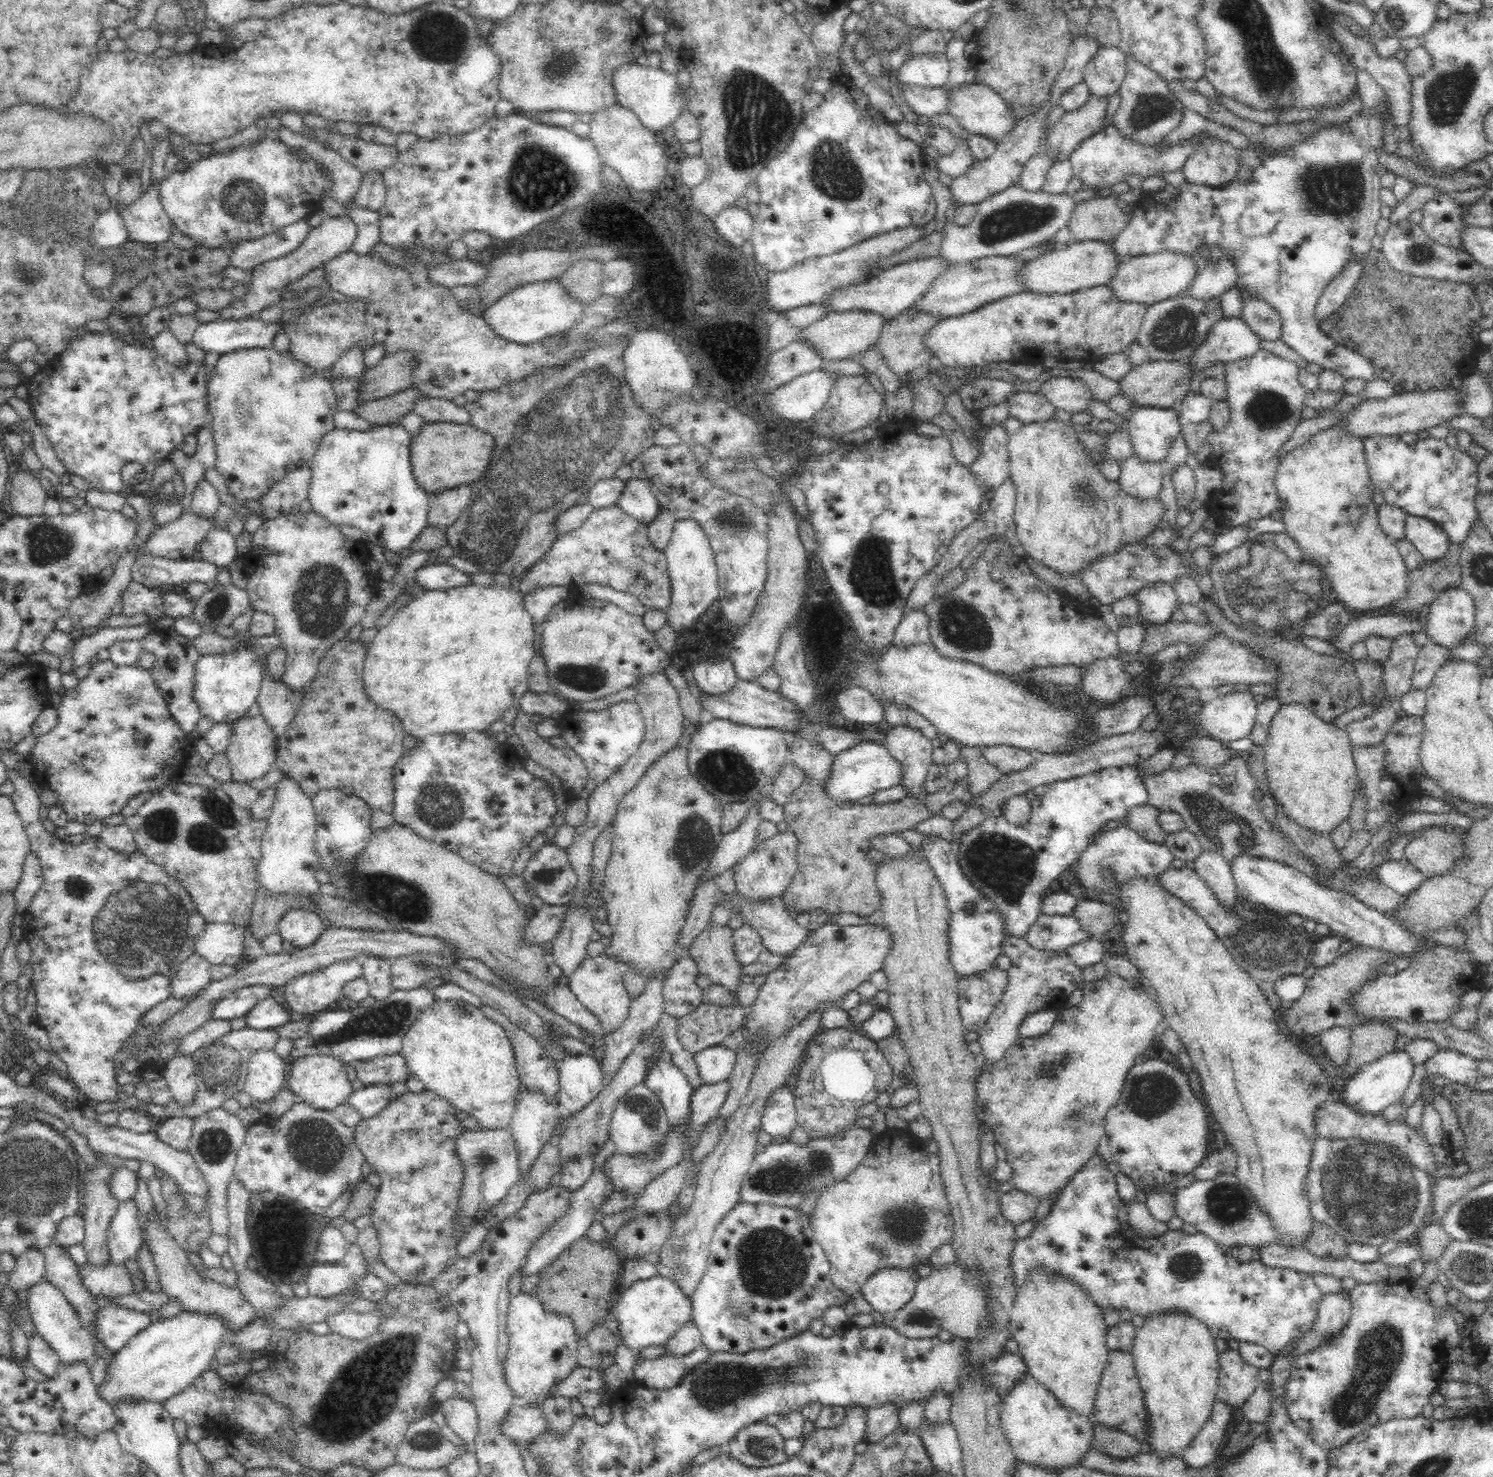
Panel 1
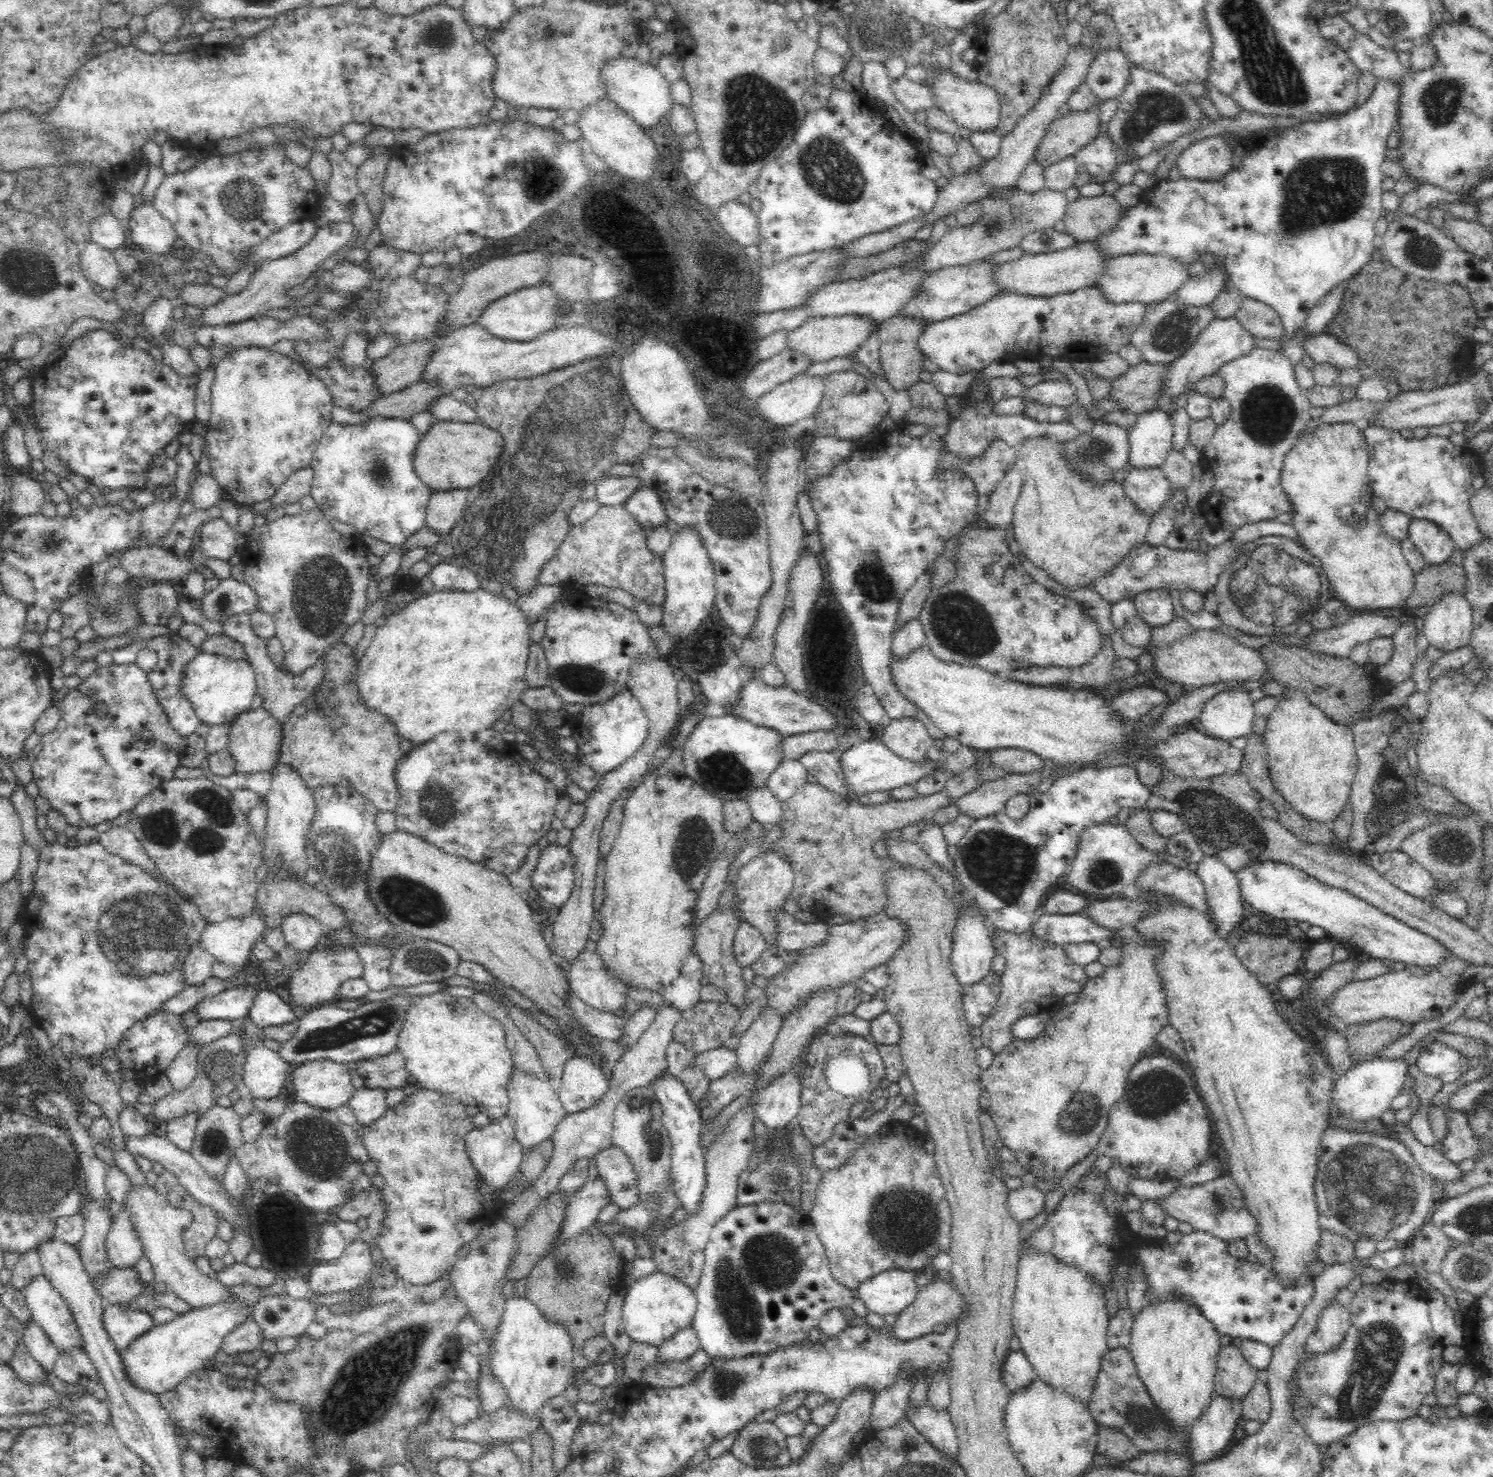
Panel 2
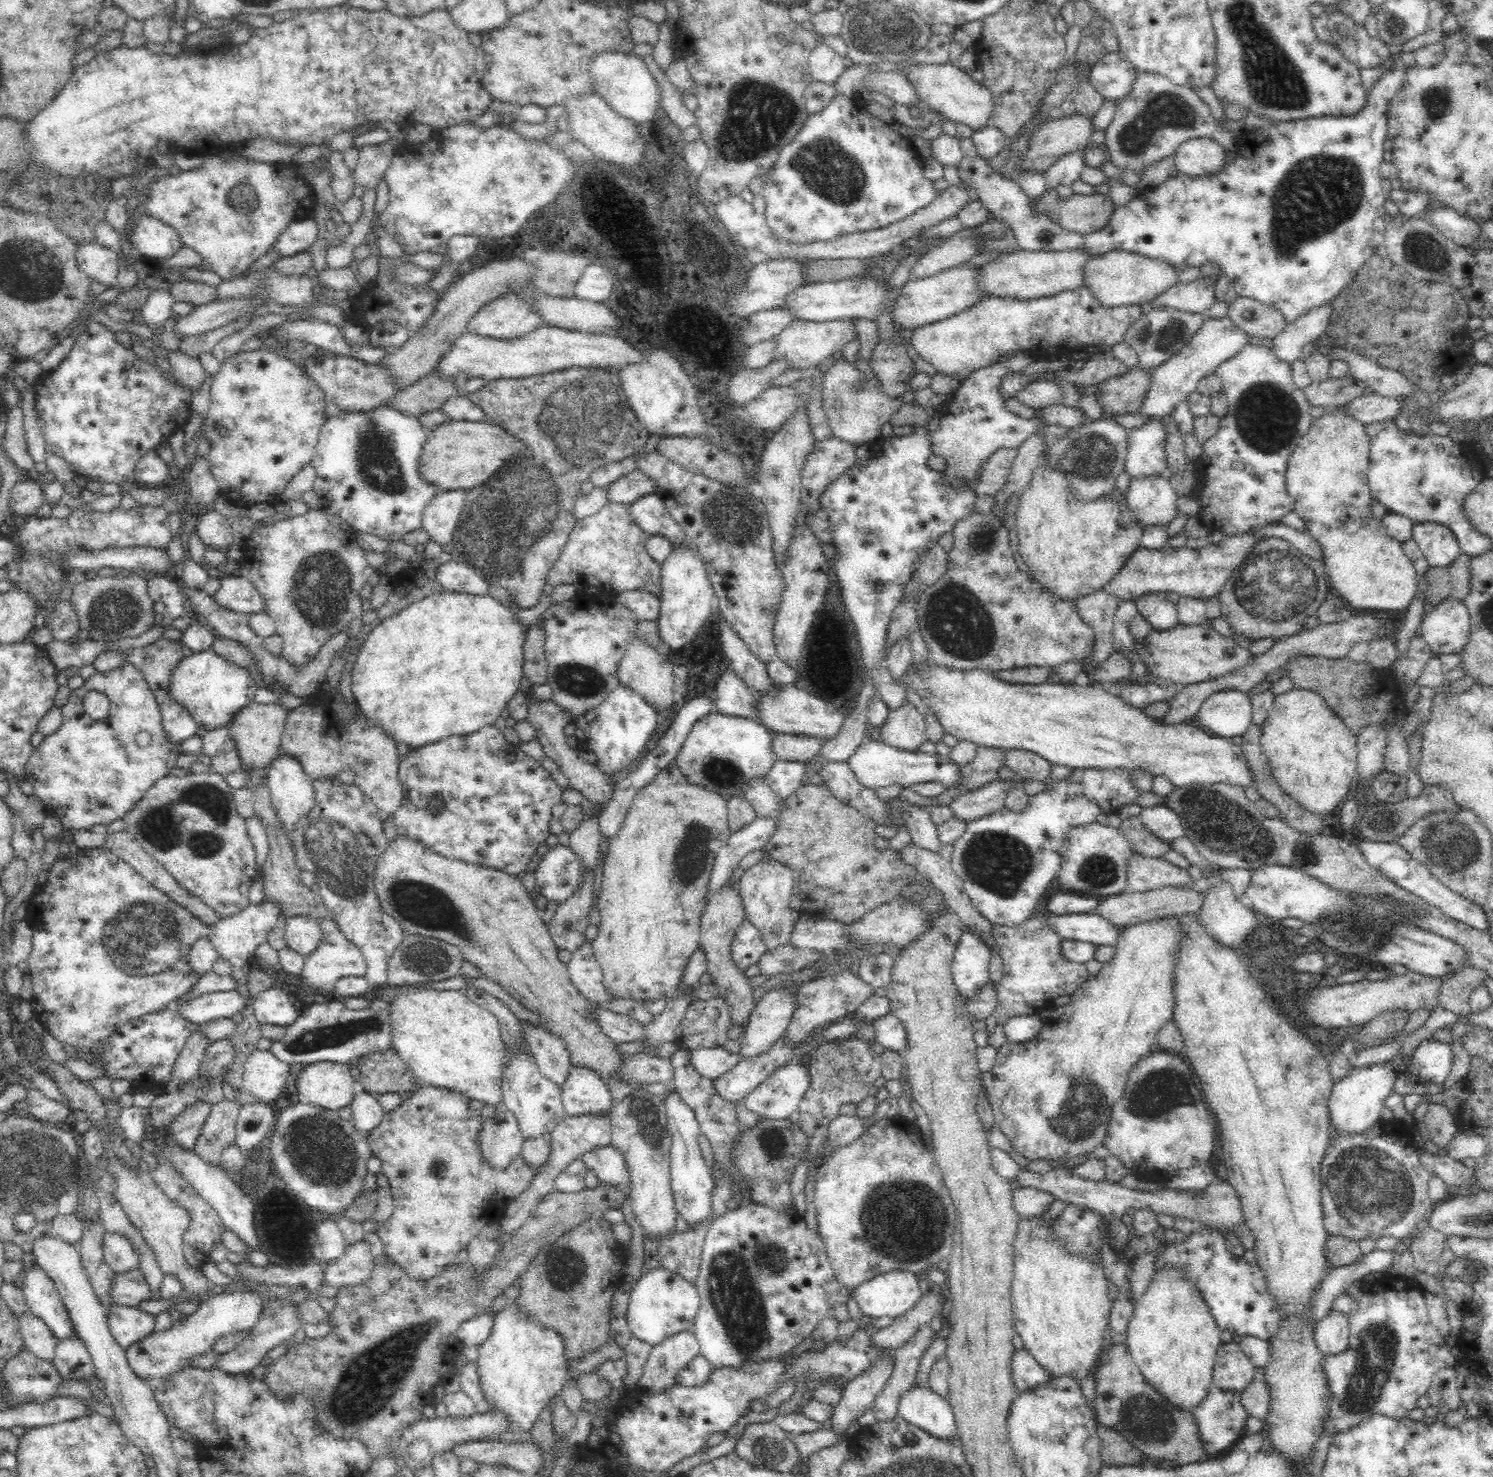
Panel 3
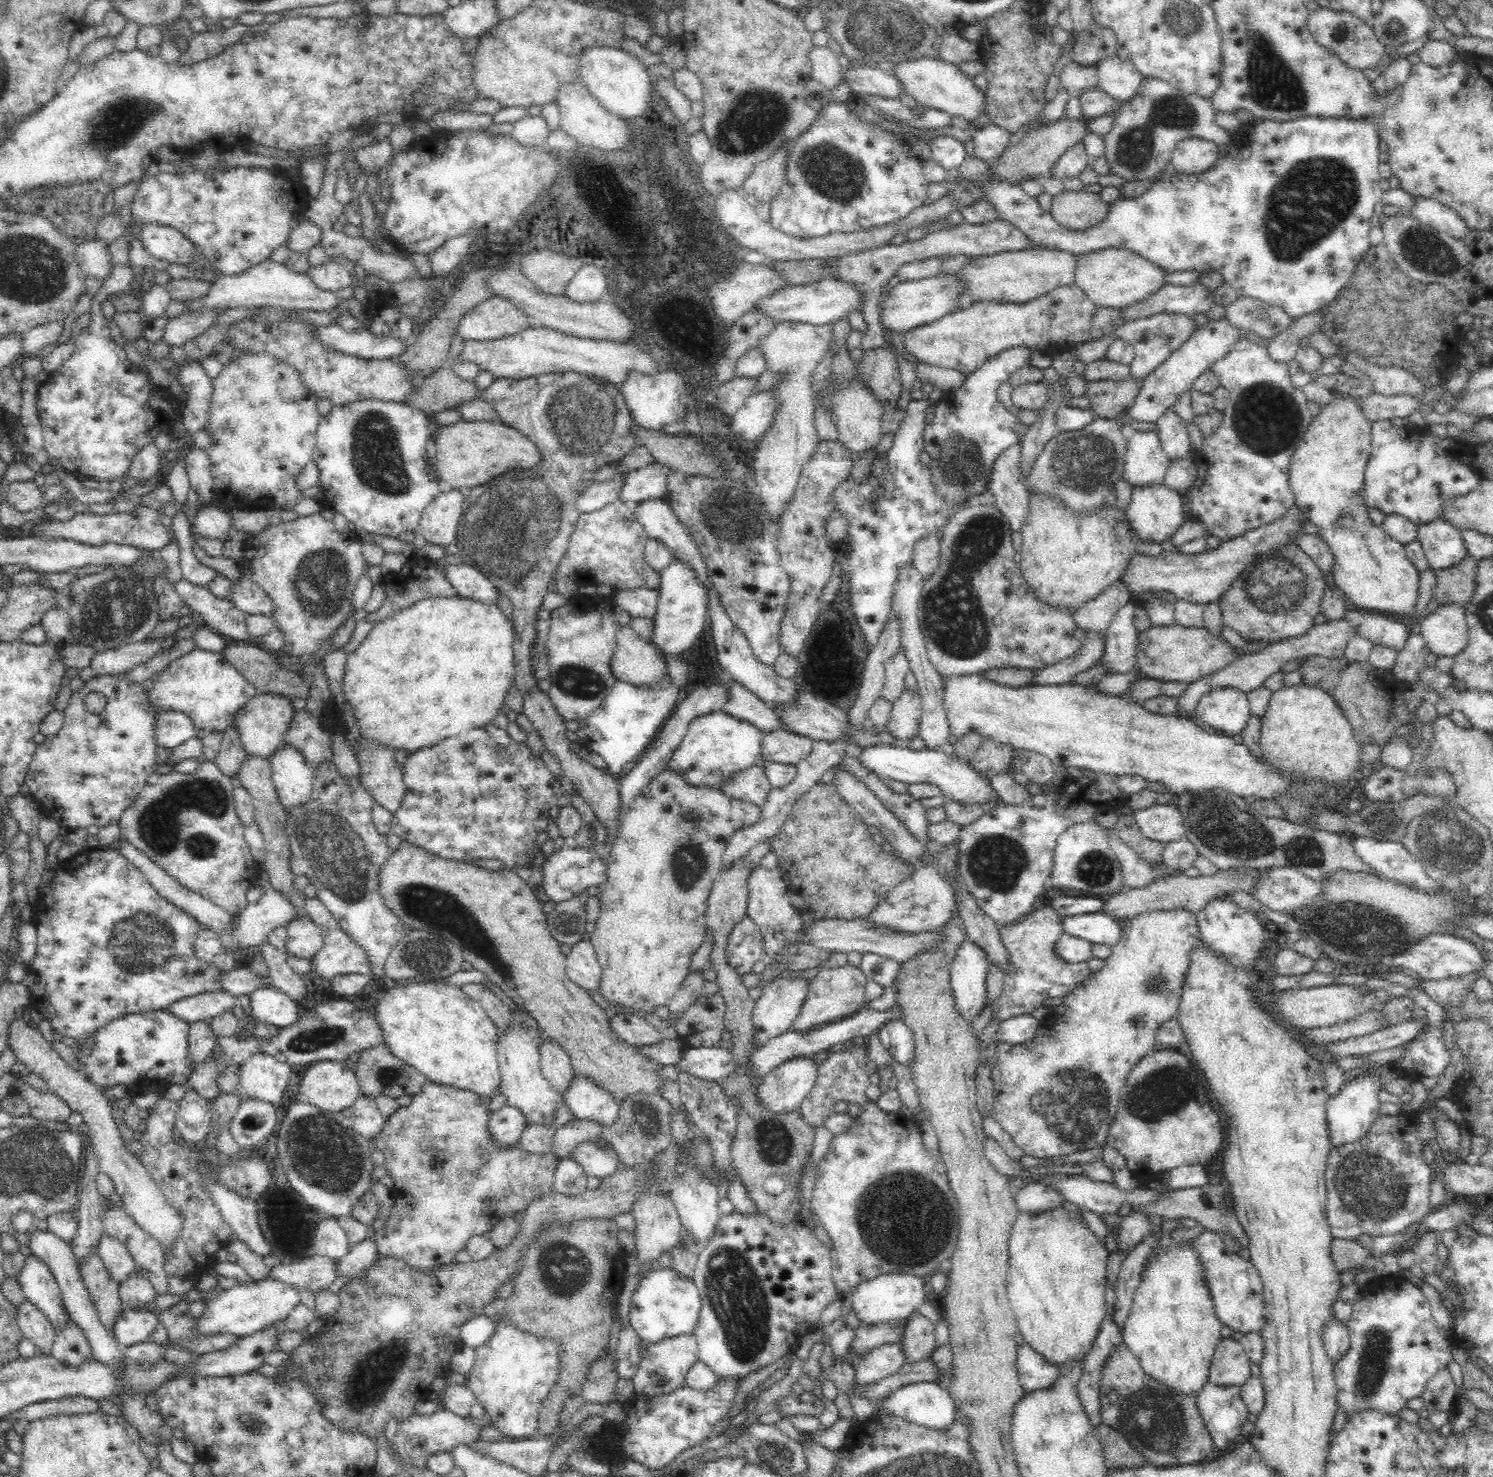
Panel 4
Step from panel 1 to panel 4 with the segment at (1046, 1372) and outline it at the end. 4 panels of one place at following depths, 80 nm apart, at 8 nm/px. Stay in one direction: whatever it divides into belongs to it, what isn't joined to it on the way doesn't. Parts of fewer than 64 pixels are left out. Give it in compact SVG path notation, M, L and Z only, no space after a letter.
M1052 1209L1041 1213L1019 1212L1011 1230L1007 1296L1015 1314L1017 1332L1044 1359L1058 1365L1083 1360L1092 1348L1094 1339L1107 1315L1106 1260L1109 1252L1102 1242L1082 1225L1080 1219L1068 1219L1066 1210Z

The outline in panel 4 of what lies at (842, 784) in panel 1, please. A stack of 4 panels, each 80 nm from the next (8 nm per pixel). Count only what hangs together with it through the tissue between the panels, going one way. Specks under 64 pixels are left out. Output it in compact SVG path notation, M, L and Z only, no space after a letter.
M874 744L860 750L856 756L860 765L878 775L882 781L888 783L890 780L904 782L907 785L914 783L936 784L941 788L944 799L957 800L966 804L977 802L988 802L994 798L995 790L990 786L989 780L976 773L976 769L965 761L960 761L952 755L946 755L940 749L915 750L910 746L900 747L891 744Z

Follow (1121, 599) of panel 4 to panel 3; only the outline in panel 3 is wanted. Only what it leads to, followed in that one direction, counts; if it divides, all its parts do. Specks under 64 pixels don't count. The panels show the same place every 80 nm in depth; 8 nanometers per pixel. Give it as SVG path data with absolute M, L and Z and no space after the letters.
M1098 590L1087 596L1079 597L1074 602L1082 619L1093 628L1096 635L1090 662L1086 662L1085 668L1082 669L1082 672L1092 676L1100 668L1100 665L1114 654L1113 619L1120 601L1116 596Z

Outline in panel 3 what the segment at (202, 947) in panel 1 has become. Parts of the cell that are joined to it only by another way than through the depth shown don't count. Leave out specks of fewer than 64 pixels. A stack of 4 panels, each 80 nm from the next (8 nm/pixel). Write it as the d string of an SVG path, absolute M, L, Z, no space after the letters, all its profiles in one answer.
M262 900L258 904L250 904L243 911L237 912L235 915L220 919L218 922L207 926L208 943L214 945L218 957L228 961L232 965L231 972L234 977L234 985L240 994L248 994L246 988L247 969L252 963L253 955L262 944L266 941L267 934L276 926L283 925L284 920L280 918L280 907L276 907L276 903Z

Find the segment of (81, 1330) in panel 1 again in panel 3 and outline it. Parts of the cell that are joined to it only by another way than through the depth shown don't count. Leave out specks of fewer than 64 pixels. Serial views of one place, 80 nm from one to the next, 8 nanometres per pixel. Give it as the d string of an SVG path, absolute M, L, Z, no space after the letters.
M36 1264L26 1272L21 1289L29 1311L46 1323L56 1340L77 1334L54 1281L40 1265Z

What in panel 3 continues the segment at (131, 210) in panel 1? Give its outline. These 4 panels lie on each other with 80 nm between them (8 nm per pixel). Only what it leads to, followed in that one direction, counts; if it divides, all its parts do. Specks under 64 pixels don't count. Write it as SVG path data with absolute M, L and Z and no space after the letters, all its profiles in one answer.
M147 212L134 224L130 239L134 253L150 258L165 259L184 245L171 226Z

